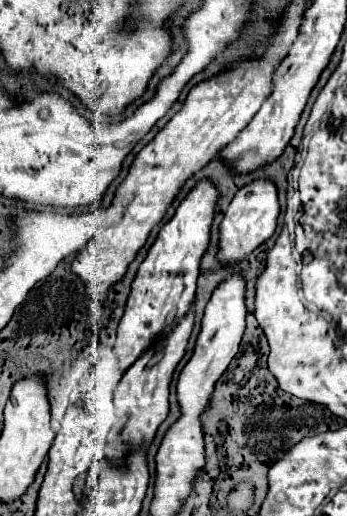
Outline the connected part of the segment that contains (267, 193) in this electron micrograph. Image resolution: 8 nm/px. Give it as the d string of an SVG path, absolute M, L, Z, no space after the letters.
M256 180L238 190L220 224L220 238L218 238L220 250L216 254L218 262L224 266L242 262L250 252L254 252L262 242L266 242L274 234L278 214L280 214L278 190L270 180Z

